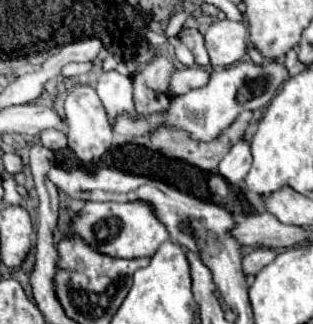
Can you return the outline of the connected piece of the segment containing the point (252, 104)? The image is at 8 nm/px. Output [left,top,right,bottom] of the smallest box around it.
[160,61,288,141]

